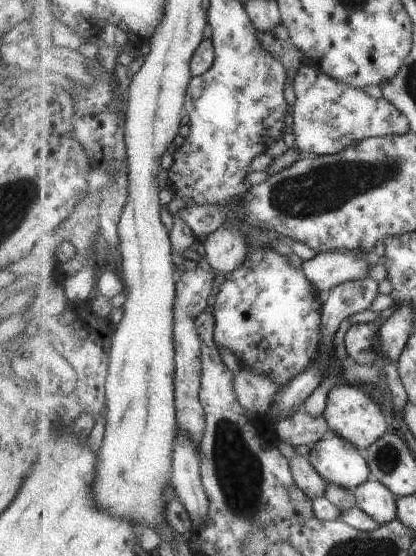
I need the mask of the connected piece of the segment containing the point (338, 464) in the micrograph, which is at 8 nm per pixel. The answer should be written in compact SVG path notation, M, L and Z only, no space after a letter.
M336 434L324 436L314 444L309 459L327 483L347 489L365 483L371 472L364 452Z

